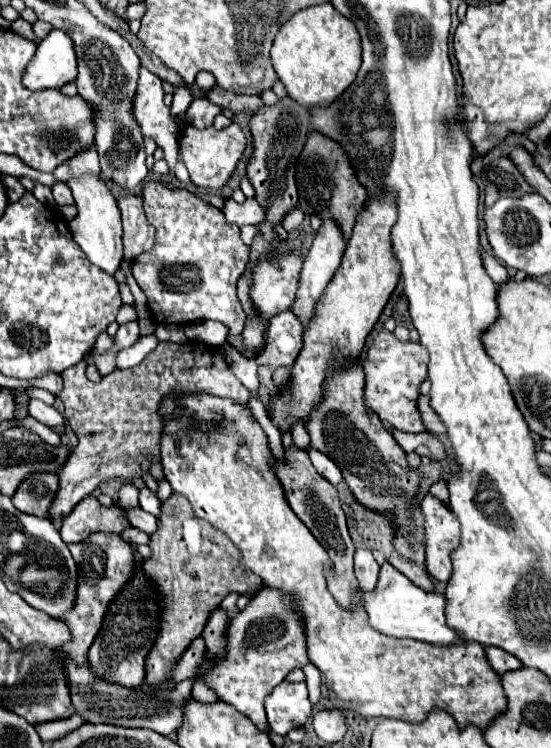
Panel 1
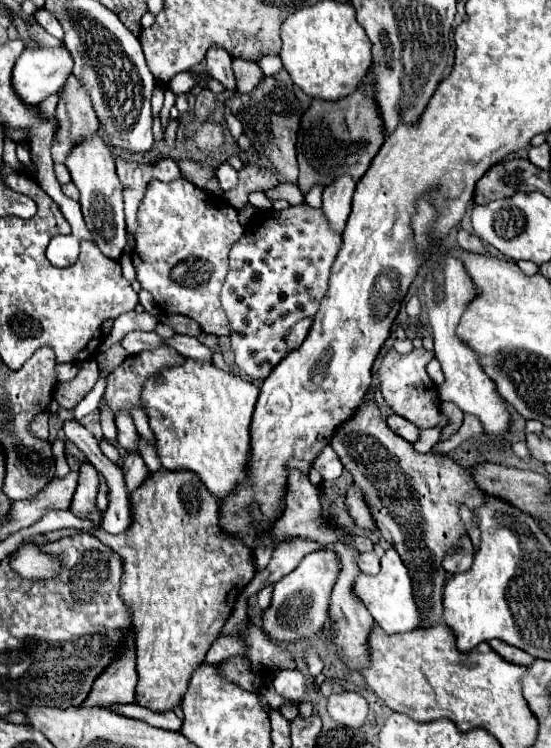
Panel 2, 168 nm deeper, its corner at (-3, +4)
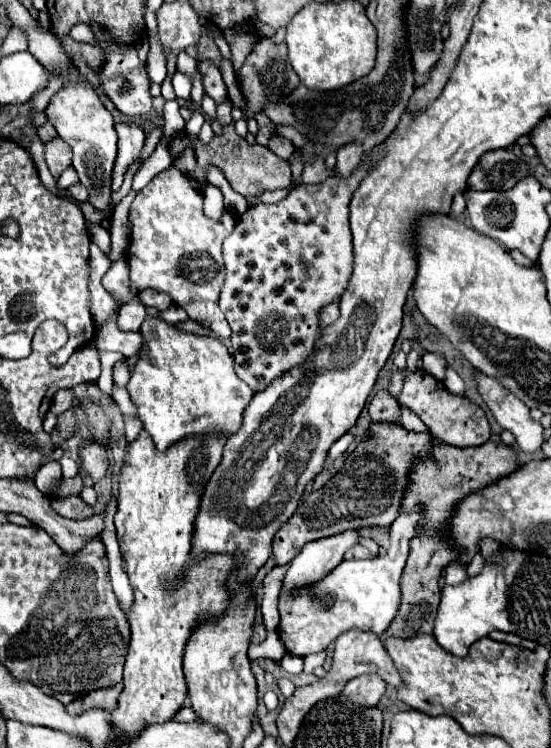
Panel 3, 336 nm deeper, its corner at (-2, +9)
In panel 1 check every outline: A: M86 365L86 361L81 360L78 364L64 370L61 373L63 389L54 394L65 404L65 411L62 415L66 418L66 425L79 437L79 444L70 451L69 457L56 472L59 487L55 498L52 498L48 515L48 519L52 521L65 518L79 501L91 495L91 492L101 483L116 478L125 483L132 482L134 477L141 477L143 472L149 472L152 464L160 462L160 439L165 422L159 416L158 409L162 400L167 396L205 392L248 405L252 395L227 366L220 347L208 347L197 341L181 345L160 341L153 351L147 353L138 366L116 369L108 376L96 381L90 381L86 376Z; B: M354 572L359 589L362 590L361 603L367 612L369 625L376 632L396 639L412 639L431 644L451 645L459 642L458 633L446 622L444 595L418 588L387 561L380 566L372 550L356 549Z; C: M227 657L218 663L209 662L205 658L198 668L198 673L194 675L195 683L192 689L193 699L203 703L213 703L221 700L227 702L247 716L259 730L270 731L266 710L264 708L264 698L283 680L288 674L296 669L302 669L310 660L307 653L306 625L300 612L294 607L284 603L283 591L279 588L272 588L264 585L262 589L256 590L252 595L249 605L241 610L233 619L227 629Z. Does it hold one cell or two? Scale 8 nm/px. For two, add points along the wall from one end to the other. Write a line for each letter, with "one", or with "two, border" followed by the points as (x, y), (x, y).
A: one
B: two, border (380, 566), (374, 587), (362, 593)
C: two, border (195, 680), (201, 676), (218, 698)

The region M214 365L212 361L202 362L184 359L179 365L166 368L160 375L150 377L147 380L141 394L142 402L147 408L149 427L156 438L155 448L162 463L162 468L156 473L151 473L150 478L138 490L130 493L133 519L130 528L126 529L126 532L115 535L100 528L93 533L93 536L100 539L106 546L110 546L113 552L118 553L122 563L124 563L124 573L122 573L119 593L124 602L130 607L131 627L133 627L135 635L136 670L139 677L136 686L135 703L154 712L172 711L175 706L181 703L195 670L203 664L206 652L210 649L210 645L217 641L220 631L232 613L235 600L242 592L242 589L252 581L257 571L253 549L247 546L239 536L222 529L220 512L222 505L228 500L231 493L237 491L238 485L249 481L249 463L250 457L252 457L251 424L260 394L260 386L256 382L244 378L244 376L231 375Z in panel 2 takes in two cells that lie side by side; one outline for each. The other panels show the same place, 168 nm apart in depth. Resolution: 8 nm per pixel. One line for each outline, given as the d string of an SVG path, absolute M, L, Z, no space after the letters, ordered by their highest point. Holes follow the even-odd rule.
M184 359L181 363L173 368L166 368L160 375L150 377L144 389L142 390L142 402L147 408L147 418L150 423L149 427L152 429L152 433L156 438L155 448L158 457L162 463L162 467L169 472L176 471L187 471L194 473L198 479L202 482L202 485L206 487L206 491L210 492L212 497L217 500L219 507L228 500L233 491L237 491L238 485L242 483L247 483L249 481L250 474L250 457L252 457L252 447L251 447L251 424L253 422L254 410L256 407L256 402L258 401L260 394L260 386L256 382L251 381L244 376L237 377L236 375L231 375L216 366L213 362L202 362L193 359Z
M163 467L134 492L130 493L133 519L130 528L121 534L97 529L93 536L118 553L124 563L120 596L131 611L131 627L136 643L138 683L135 703L154 712L172 711L183 700L188 683L204 661L210 645L233 611L242 589L256 574L253 549L239 536L222 529L221 507L198 477L187 471L169 472Z

